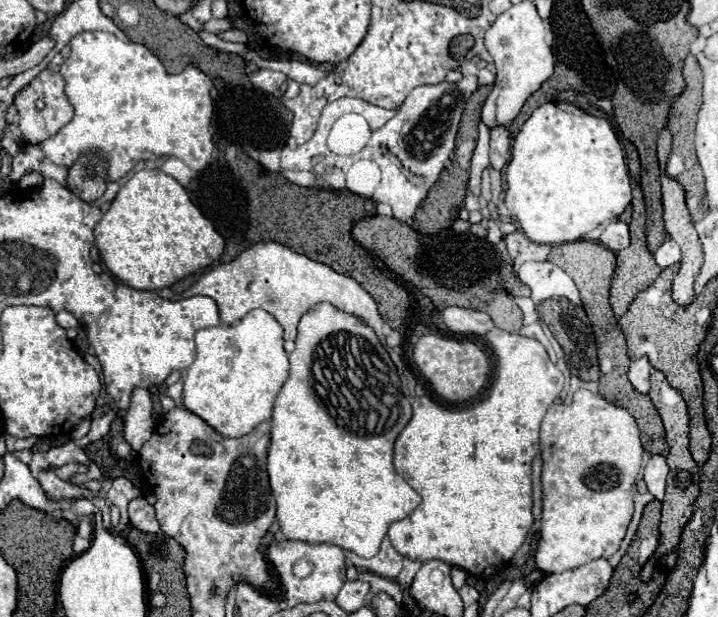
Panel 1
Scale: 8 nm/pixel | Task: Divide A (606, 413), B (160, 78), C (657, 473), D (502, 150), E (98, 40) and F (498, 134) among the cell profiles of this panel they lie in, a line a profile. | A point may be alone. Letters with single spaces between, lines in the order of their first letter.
A
B E
C
D F

